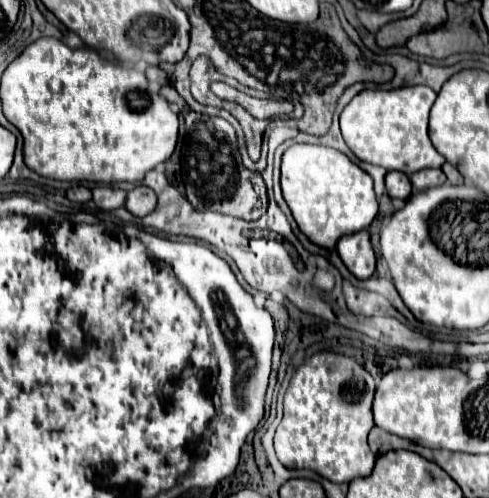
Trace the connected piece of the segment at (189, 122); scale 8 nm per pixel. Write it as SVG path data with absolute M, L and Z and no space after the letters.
M196 111L184 113L186 135L182 147L182 179L186 197L198 211L216 211L244 221L256 221L266 213L268 197L260 173L248 171L242 163L236 131L222 117L208 117Z

